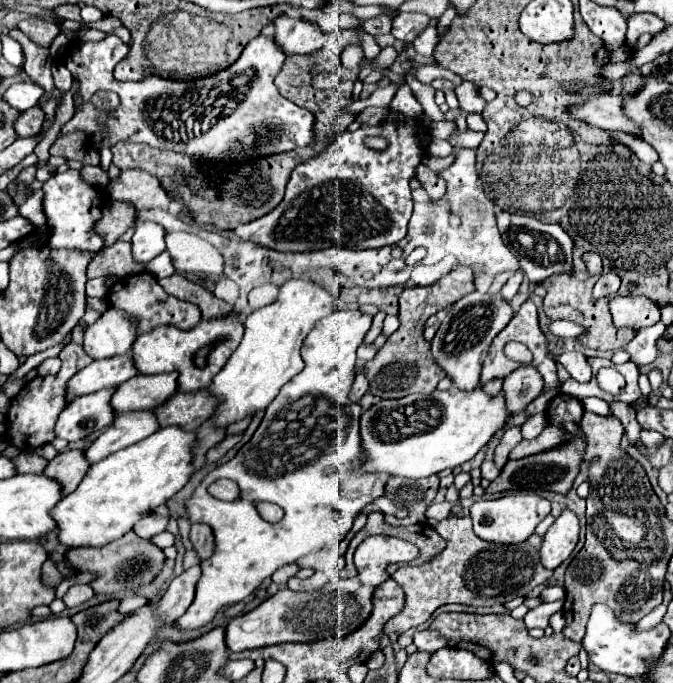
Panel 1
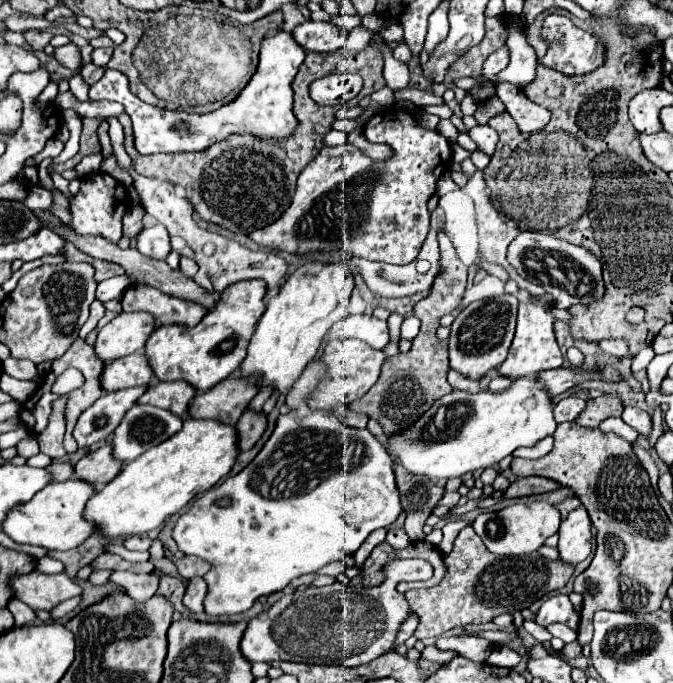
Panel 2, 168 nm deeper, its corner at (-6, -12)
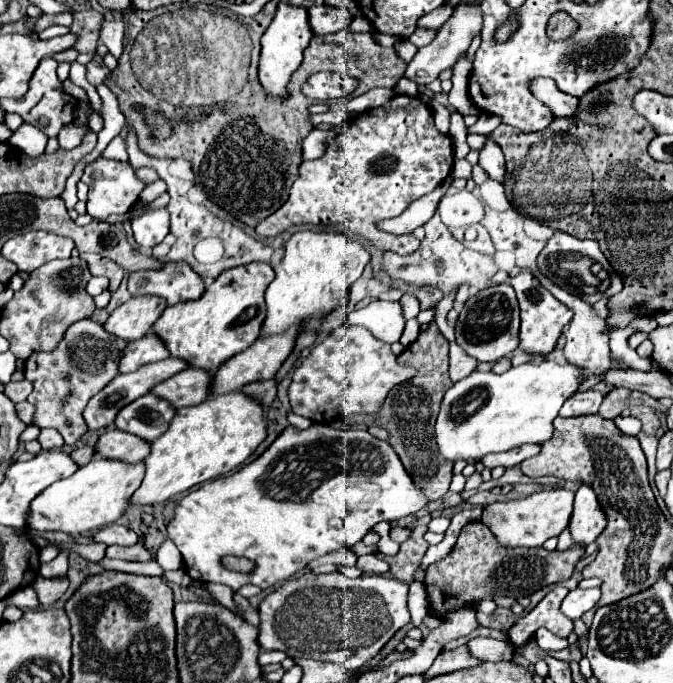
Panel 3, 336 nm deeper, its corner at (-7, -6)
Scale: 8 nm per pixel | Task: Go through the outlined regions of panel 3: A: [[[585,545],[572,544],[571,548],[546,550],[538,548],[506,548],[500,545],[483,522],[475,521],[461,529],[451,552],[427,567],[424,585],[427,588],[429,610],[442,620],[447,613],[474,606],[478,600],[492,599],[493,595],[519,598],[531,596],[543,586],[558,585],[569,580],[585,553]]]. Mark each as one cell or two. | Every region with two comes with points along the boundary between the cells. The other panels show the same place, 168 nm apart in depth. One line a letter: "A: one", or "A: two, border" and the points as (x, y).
A: one

